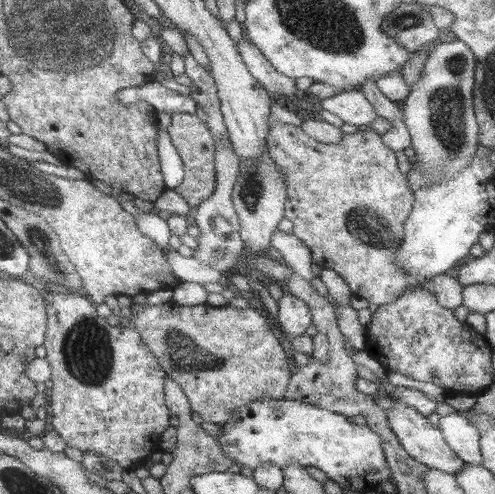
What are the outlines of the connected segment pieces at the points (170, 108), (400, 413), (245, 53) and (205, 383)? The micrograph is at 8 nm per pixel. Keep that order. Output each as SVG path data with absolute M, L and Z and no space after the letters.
M153 82L141 87L124 88L115 94L116 102L119 105L134 105L139 101L147 102L153 106L158 113L169 115L186 113L197 114L198 103L190 96L182 96L175 90L166 88L161 82Z
M393 400L393 408L387 410L389 425L399 437L401 445L415 460L426 464L428 468L443 470L447 474L457 474L465 468L466 462L452 449L453 445L446 440L446 436L437 426L433 426L426 415L421 414L417 408L409 406L401 400Z
M246 36L238 43L239 52L246 60L247 67L250 68L251 74L254 74L258 82L263 84L267 91L276 92L287 98L293 97L299 93L295 78L285 76L285 74L277 71L269 58L263 54L262 50Z
M173 300L151 305L130 318L142 334L150 349L154 351L167 376L181 385L188 396L192 412L198 419L213 424L225 424L235 410L257 402L261 398L285 400L290 388L291 377L295 374L293 361L279 342L279 334L271 329L270 321L253 307L239 309L233 306L180 306Z

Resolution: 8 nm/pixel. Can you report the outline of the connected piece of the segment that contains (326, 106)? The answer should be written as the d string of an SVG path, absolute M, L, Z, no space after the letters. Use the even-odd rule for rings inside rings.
M351 88L342 94L321 102L322 109L336 115L343 123L357 126L370 126L378 120L378 112L369 103L361 90Z

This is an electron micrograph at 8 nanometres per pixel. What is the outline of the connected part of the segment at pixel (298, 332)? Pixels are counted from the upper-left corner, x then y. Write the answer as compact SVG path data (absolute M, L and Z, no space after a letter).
M293 293L282 296L278 301L278 328L288 336L301 336L309 325L314 324L314 318L309 305Z

